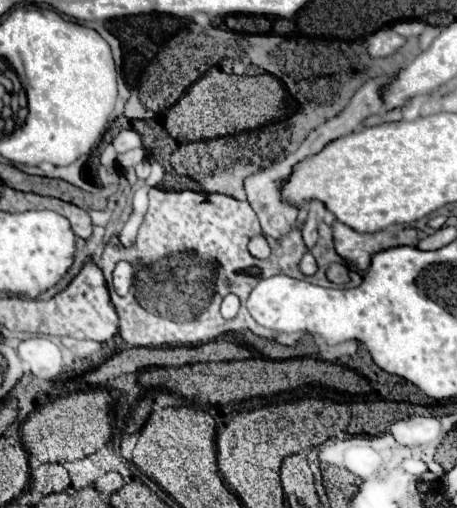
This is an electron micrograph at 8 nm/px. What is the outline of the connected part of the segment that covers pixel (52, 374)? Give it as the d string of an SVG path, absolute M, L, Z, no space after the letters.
M32 337L28 341L22 341L18 347L18 353L22 361L28 363L30 371L38 379L56 381L62 375L64 363L60 349L46 337Z

